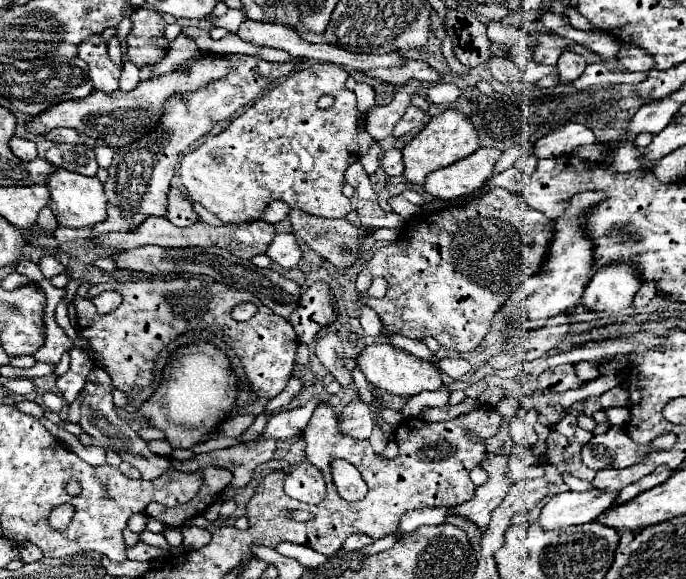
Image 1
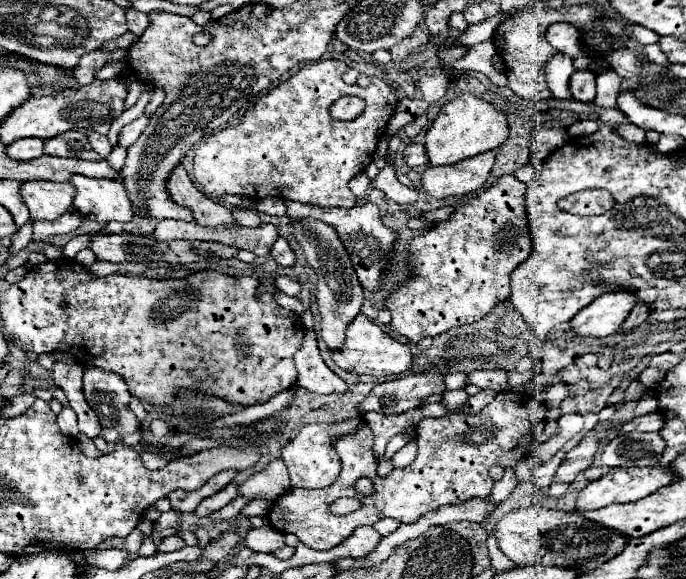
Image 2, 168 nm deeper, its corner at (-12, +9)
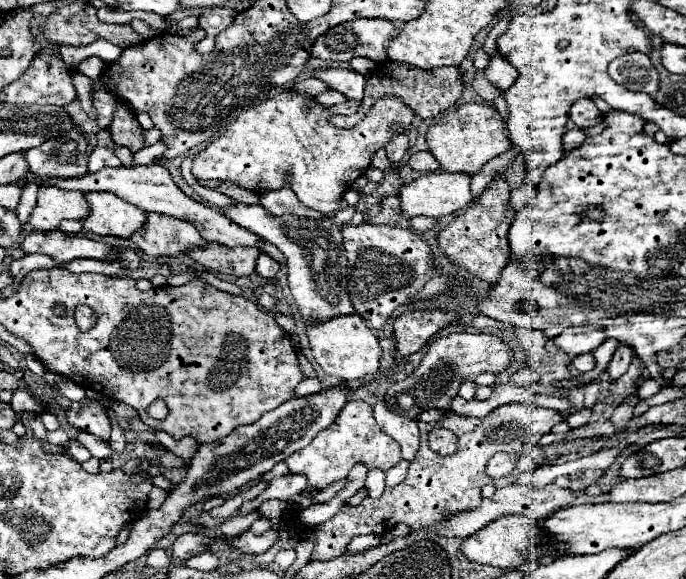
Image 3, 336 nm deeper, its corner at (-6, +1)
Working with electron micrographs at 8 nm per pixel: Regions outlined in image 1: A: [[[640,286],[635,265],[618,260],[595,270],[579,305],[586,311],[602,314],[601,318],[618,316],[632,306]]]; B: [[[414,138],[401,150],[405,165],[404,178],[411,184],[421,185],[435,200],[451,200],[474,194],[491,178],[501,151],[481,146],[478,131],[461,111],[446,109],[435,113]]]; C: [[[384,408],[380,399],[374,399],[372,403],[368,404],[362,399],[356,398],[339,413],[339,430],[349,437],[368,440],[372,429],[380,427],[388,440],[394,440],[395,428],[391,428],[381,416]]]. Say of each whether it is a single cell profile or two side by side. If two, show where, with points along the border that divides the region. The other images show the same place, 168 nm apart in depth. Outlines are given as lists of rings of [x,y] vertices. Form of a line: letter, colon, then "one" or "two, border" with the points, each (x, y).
A: one
B: two, border (480, 145), (476, 150), (458, 161), (433, 170), (424, 179), (422, 185)
C: one

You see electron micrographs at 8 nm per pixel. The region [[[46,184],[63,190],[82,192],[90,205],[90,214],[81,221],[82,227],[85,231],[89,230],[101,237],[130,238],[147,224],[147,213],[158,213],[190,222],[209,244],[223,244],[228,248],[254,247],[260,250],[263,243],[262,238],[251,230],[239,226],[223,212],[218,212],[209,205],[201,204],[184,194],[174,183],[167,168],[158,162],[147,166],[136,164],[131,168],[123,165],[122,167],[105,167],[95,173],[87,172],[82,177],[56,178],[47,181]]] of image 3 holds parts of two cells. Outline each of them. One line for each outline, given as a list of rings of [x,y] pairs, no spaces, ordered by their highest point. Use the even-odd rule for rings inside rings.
[[[157,163],[152,165],[137,165],[135,167],[105,167],[102,170],[84,174],[78,178],[56,178],[49,180],[47,185],[57,186],[63,190],[71,190],[82,192],[84,195],[88,192],[110,192],[116,194],[131,202],[134,206],[142,208],[146,213],[158,213],[165,216],[173,216],[173,218],[179,218],[180,220],[186,220],[190,222],[202,238],[205,238],[209,244],[218,243],[228,246],[228,248],[236,247],[254,247],[261,249],[261,243],[263,239],[254,234],[251,230],[247,230],[243,226],[239,226],[233,220],[230,220],[228,216],[225,216],[223,212],[206,206],[200,202],[188,197],[180,188],[174,183],[170,172],[164,166]]]
[[[88,192],[85,195],[90,214],[83,218],[85,231],[98,236],[130,238],[147,224],[147,213],[110,192]]]

